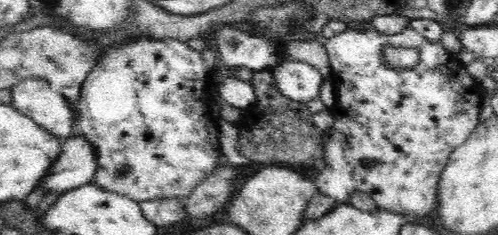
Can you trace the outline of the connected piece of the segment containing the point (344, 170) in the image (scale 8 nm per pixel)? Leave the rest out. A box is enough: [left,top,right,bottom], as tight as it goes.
[314,24,482,219]

